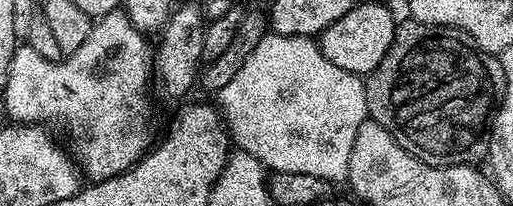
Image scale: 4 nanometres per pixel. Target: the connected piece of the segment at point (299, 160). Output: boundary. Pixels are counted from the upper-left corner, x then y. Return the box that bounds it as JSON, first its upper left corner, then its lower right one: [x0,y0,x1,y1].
[217,32,369,183]

